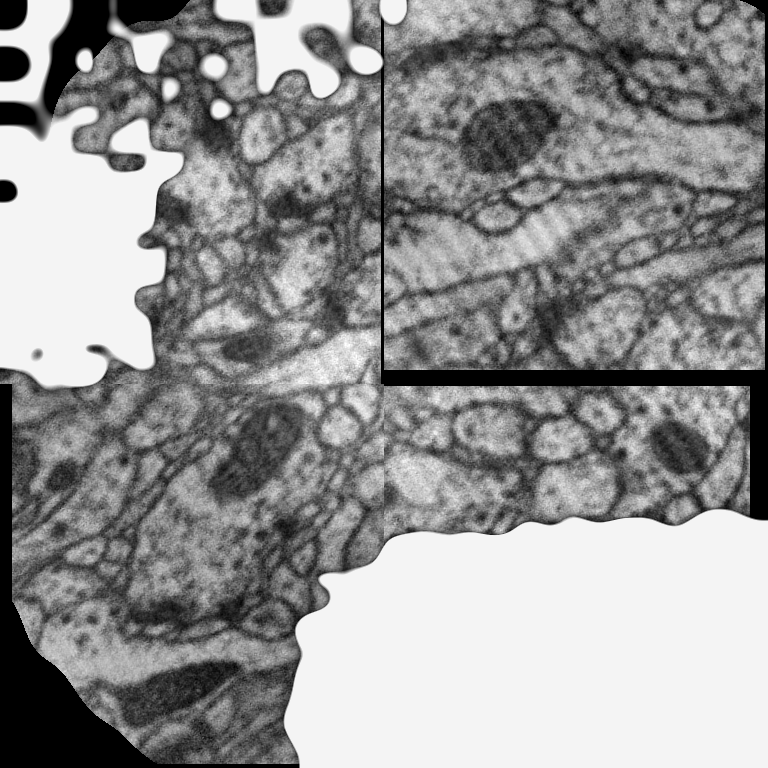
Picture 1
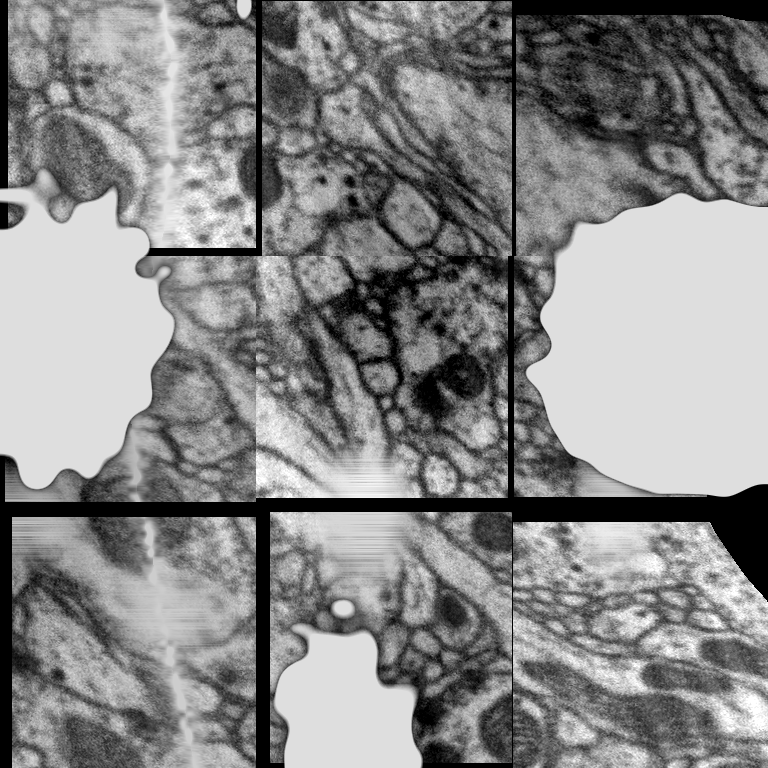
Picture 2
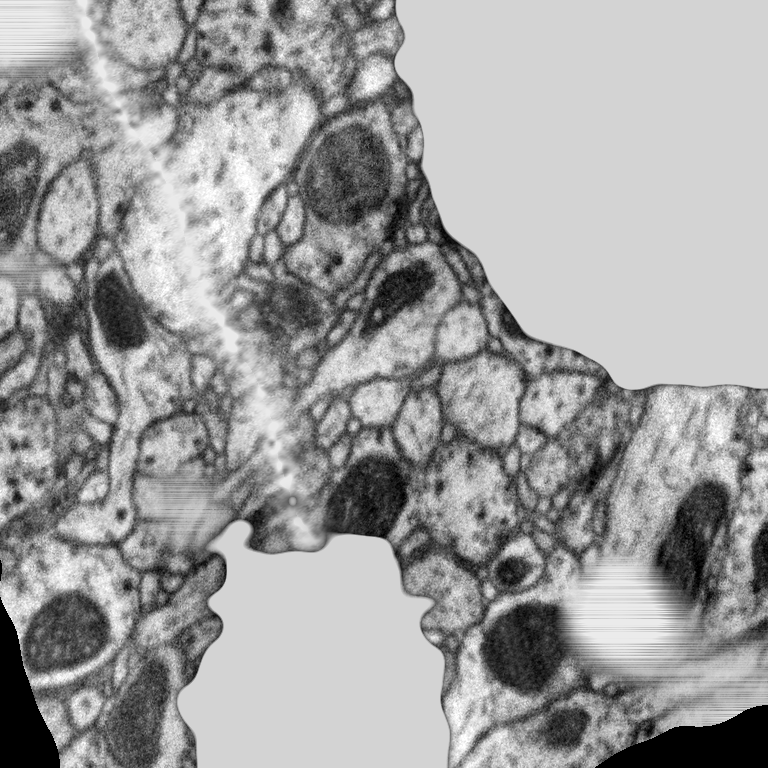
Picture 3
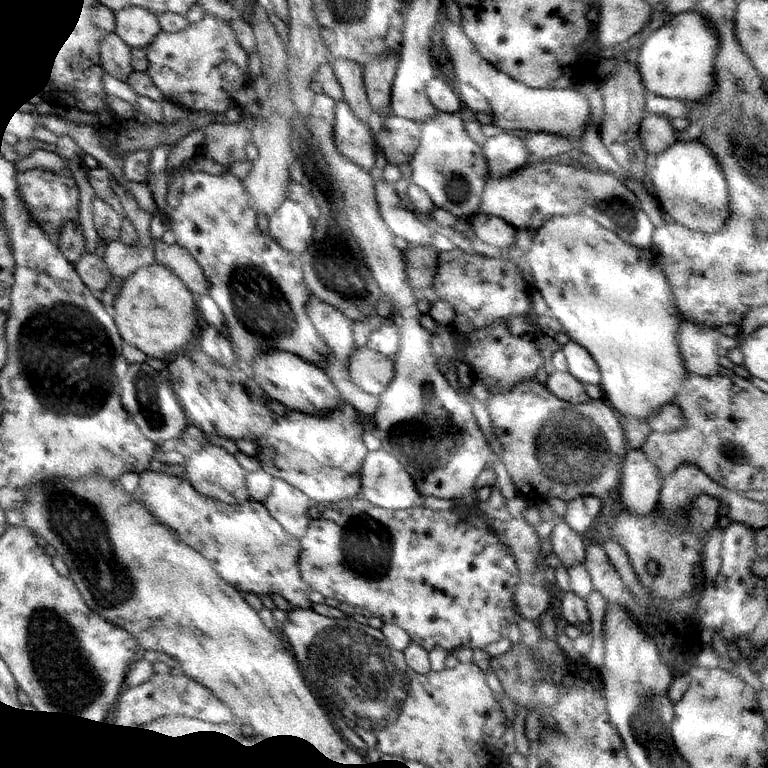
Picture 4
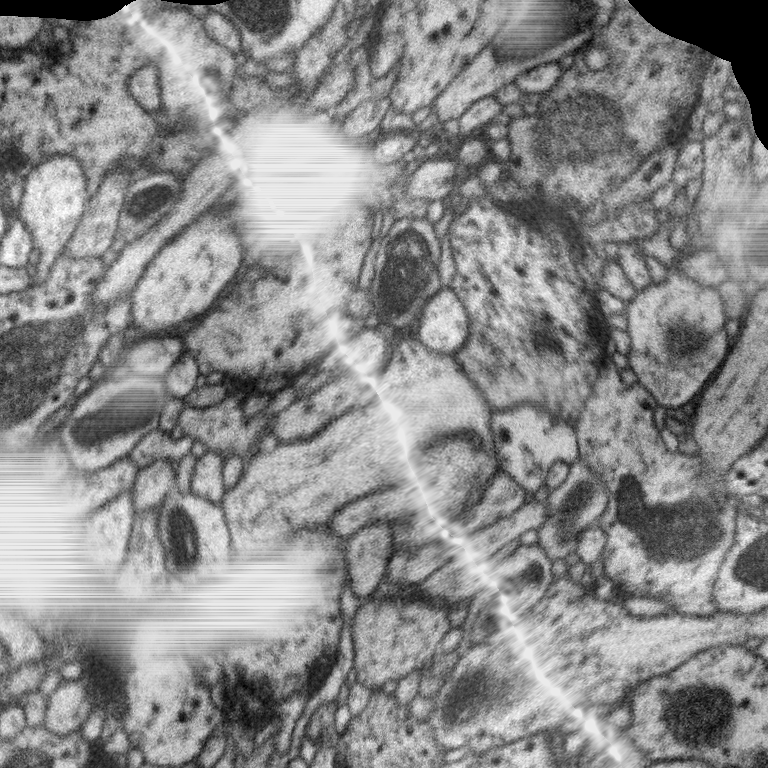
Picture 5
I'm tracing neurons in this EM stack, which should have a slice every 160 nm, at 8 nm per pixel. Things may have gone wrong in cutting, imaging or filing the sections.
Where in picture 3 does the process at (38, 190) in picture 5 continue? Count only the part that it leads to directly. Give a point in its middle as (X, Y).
(67, 225)

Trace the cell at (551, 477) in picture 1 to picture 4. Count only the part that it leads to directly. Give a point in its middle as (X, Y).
(320, 458)

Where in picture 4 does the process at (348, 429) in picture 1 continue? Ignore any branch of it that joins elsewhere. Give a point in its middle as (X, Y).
(288, 225)

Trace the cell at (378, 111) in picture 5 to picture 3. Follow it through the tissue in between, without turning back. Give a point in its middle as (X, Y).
(375, 76)

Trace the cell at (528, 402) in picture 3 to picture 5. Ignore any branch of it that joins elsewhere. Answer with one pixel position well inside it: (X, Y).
(525, 445)

